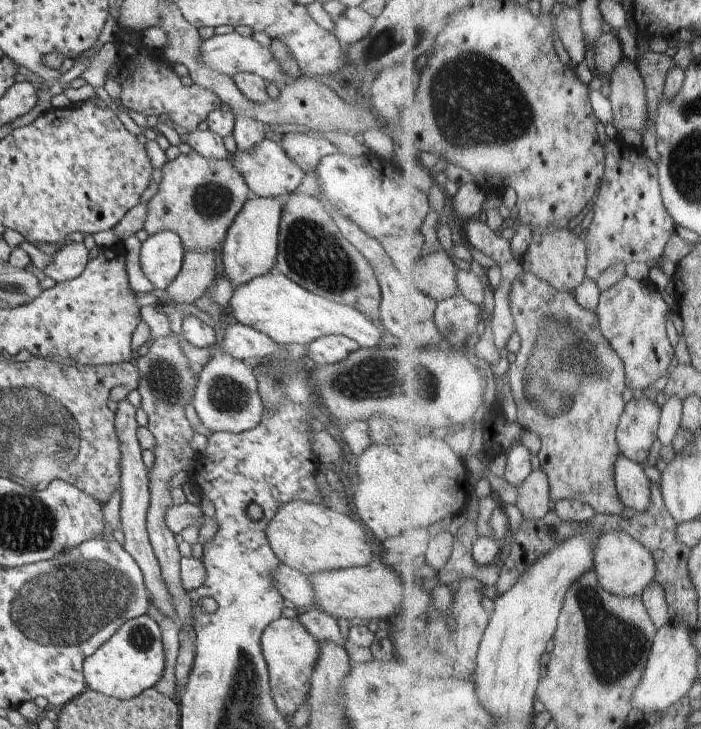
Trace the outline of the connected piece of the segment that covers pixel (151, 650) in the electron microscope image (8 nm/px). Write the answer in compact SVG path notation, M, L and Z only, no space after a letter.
M150 615L127 620L96 652L83 662L83 675L88 689L97 693L133 699L160 680L165 667L165 652L159 624Z

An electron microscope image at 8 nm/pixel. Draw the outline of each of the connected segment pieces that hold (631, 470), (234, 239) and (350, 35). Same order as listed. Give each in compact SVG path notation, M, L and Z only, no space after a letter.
M622 453L617 462L617 483L627 506L638 510L638 512L650 508L652 504L652 478L646 474L645 463L639 463Z
M251 195L229 226L222 247L222 262L223 272L233 288L270 272L276 264L283 206L274 197Z
M348 7L342 16L335 20L335 34L344 46L362 40L373 27L375 18L362 7Z

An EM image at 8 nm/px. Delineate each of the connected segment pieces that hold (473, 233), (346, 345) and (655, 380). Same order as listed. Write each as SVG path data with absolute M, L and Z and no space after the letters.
M474 216L465 220L466 232L469 234L469 242L482 250L496 262L511 261L512 242L510 239L503 238L499 231L486 222L481 222L479 216Z
M326 335L308 343L306 360L312 365L342 362L359 344L344 335Z
M626 276L610 290L604 291L597 310L603 331L627 364L628 387L633 390L661 386L668 378L676 346L670 340L672 308L651 279L636 280Z

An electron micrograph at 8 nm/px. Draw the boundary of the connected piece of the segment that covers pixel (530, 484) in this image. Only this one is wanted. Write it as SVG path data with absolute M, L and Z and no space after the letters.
M541 466L519 487L516 505L525 519L541 519L552 512L553 484L550 475Z

